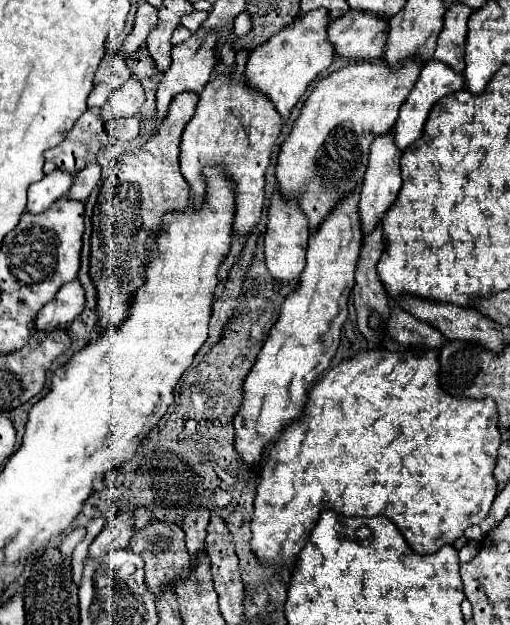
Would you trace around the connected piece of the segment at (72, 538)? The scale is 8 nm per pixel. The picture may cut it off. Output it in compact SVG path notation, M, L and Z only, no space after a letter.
M74 528L68 536L64 536L64 540L62 540L62 544L60 544L60 550L62 550L62 554L66 554L66 556L72 556L72 550L74 550L74 546L84 538L84 534L86 534L86 528Z

